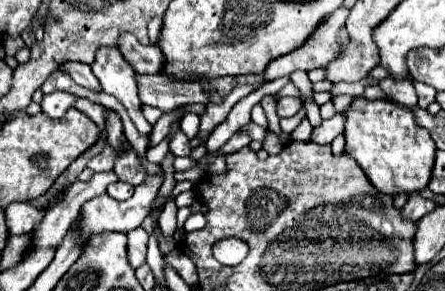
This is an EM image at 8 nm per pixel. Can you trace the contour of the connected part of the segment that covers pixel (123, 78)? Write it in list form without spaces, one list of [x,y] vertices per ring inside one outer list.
[[[99,48],[97,58],[91,64],[95,78],[101,82],[103,92],[115,96],[129,112],[133,124],[141,136],[151,136],[153,126],[145,120],[141,112],[141,102],[137,96],[137,76],[129,62],[117,48]]]

